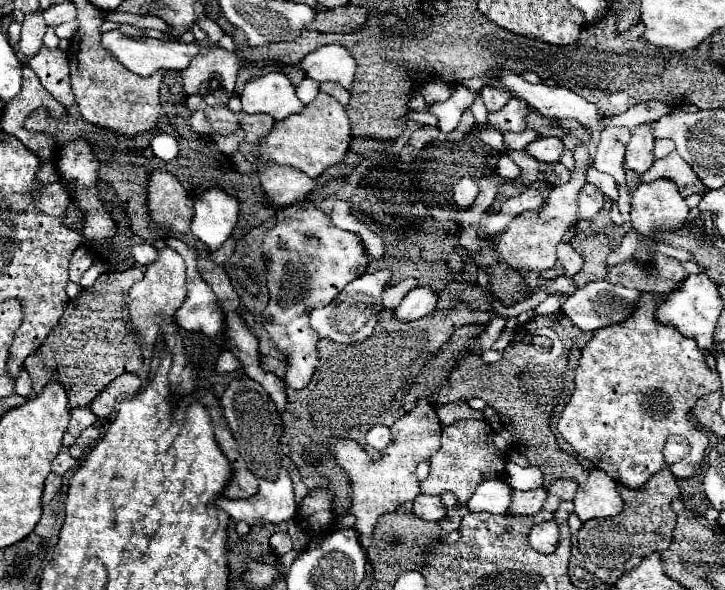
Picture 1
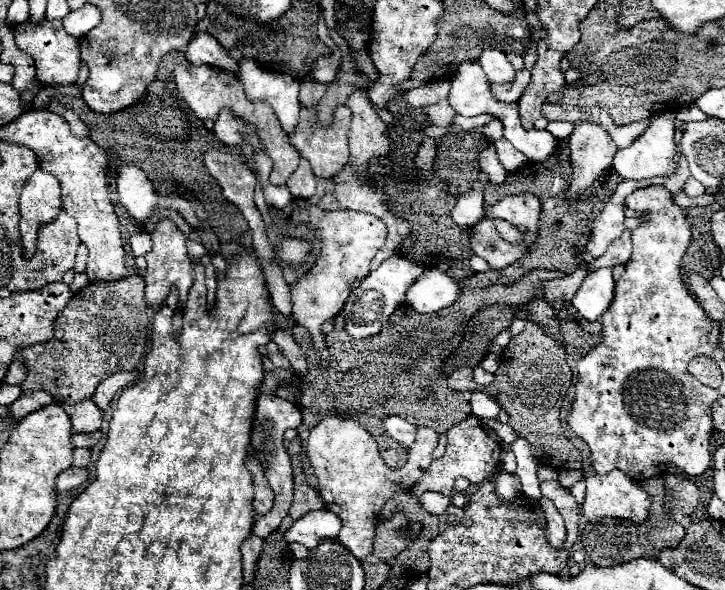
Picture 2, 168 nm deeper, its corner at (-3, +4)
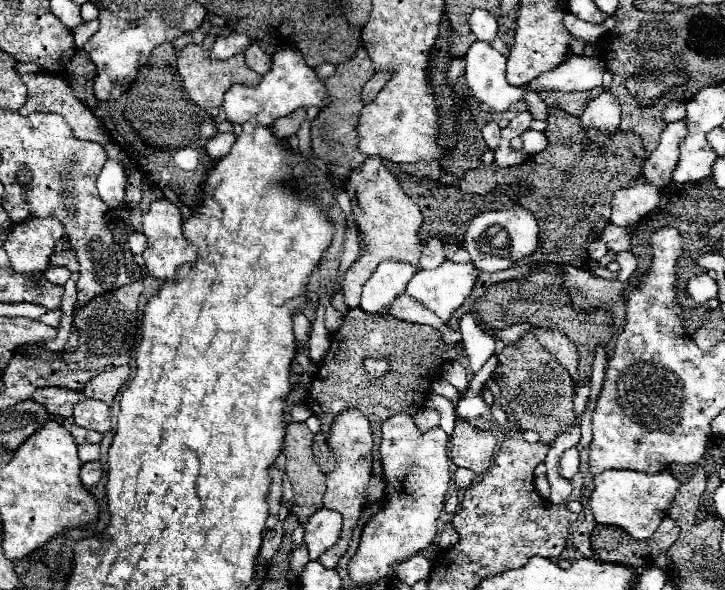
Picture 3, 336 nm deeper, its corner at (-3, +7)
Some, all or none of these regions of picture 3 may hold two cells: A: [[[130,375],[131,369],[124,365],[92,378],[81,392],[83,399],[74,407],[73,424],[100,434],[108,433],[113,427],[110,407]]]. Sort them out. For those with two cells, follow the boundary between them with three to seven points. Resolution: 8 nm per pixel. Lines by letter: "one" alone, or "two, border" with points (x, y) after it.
A: two, border (83, 397), (99, 399), (109, 407)

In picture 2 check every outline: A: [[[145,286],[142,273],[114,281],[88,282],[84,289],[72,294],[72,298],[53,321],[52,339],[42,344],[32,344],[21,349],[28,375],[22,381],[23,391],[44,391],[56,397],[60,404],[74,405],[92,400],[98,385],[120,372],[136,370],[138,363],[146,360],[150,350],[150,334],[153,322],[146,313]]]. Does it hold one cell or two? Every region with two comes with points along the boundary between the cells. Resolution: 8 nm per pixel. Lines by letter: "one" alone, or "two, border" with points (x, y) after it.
A: one

